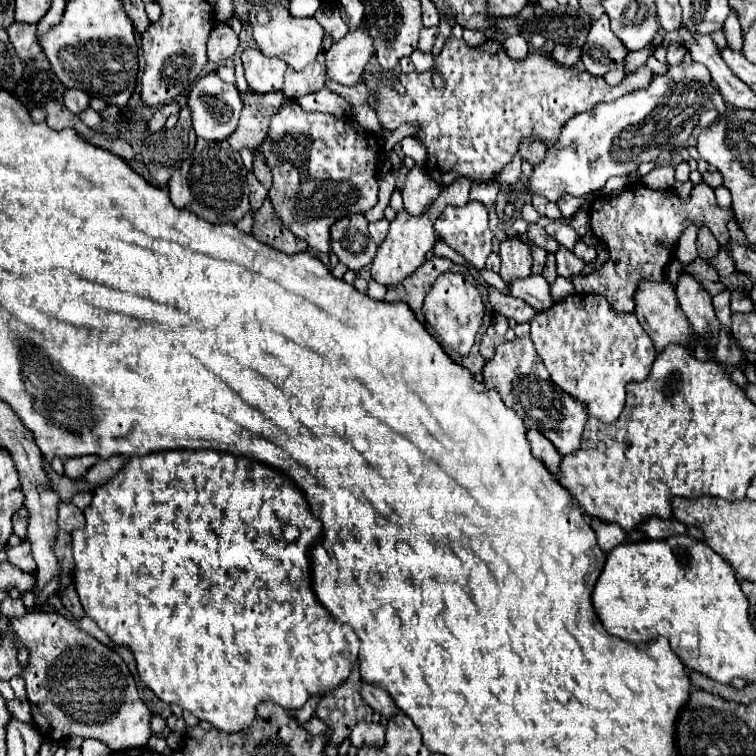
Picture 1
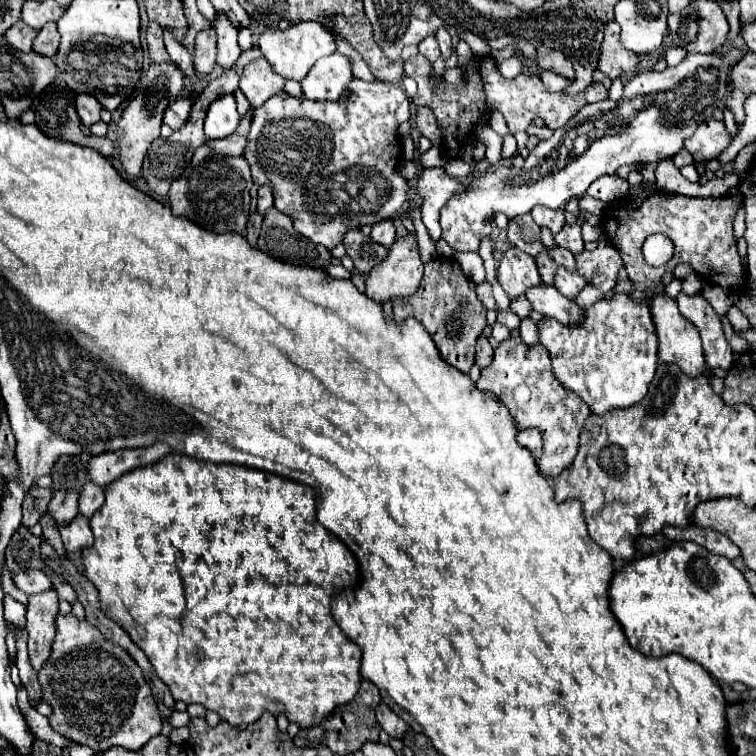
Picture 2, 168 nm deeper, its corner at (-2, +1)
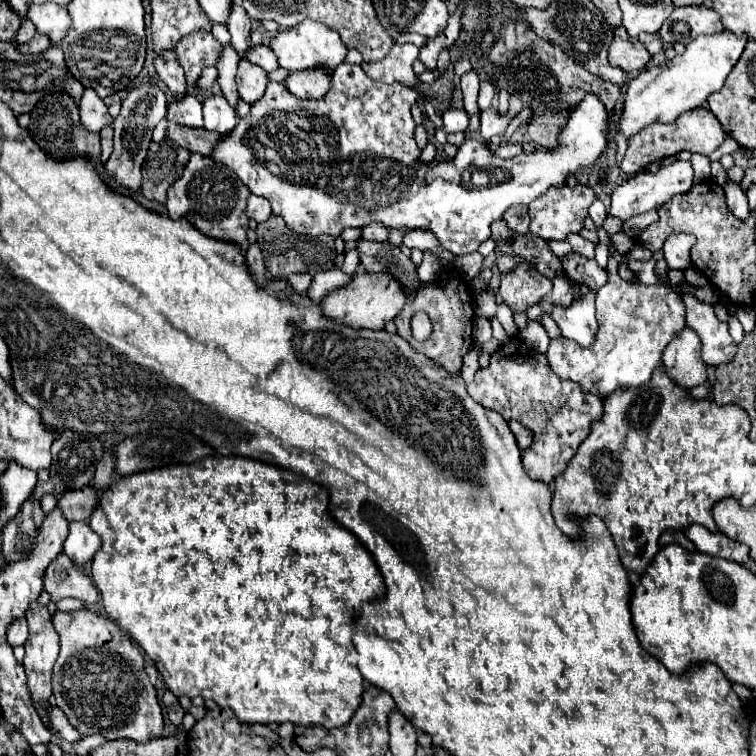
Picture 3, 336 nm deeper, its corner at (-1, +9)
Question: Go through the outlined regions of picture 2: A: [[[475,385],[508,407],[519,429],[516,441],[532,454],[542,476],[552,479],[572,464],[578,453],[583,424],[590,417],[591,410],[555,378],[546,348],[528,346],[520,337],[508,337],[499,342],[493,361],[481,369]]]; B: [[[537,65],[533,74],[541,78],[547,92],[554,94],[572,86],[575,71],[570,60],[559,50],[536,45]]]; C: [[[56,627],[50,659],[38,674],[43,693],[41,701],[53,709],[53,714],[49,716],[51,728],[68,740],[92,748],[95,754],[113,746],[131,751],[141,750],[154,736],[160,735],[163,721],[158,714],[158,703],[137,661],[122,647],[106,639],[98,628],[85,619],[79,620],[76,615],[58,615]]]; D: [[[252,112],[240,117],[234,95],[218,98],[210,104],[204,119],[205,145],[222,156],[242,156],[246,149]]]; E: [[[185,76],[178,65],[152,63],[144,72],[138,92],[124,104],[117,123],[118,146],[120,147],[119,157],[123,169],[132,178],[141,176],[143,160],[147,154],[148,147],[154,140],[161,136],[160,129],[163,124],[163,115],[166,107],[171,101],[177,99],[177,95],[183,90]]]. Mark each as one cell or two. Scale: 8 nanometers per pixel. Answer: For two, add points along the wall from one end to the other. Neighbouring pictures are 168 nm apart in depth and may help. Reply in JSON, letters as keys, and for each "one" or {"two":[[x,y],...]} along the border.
{"A":{"two":[[519,430],[533,427],[540,433],[542,453],[537,461]]},"B":{"two":[[537,68],[542,70],[549,69],[564,77],[571,77],[573,79]]},"C":"one","D":{"two":[[241,117],[235,130],[229,135],[221,138],[206,139]]},"E":"one"}

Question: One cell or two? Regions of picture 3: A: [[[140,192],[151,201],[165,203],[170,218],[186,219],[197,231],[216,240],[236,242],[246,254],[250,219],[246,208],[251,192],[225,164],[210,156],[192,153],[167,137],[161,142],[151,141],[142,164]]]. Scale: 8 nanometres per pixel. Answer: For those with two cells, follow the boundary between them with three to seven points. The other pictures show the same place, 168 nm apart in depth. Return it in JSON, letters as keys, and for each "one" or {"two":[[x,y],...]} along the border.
{"A":{"two":[[192,153],[188,157],[180,175],[167,188],[165,203]]}}

